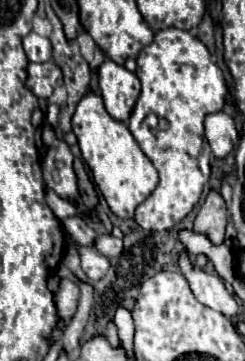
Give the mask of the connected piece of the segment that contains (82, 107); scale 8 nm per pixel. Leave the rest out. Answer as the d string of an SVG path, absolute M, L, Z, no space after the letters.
M88 93L76 107L72 117L72 131L78 137L82 157L88 163L94 183L104 195L110 211L120 219L134 219L136 207L148 199L148 195L158 185L158 171L142 153L126 123L116 121L106 113L104 101L98 93Z

